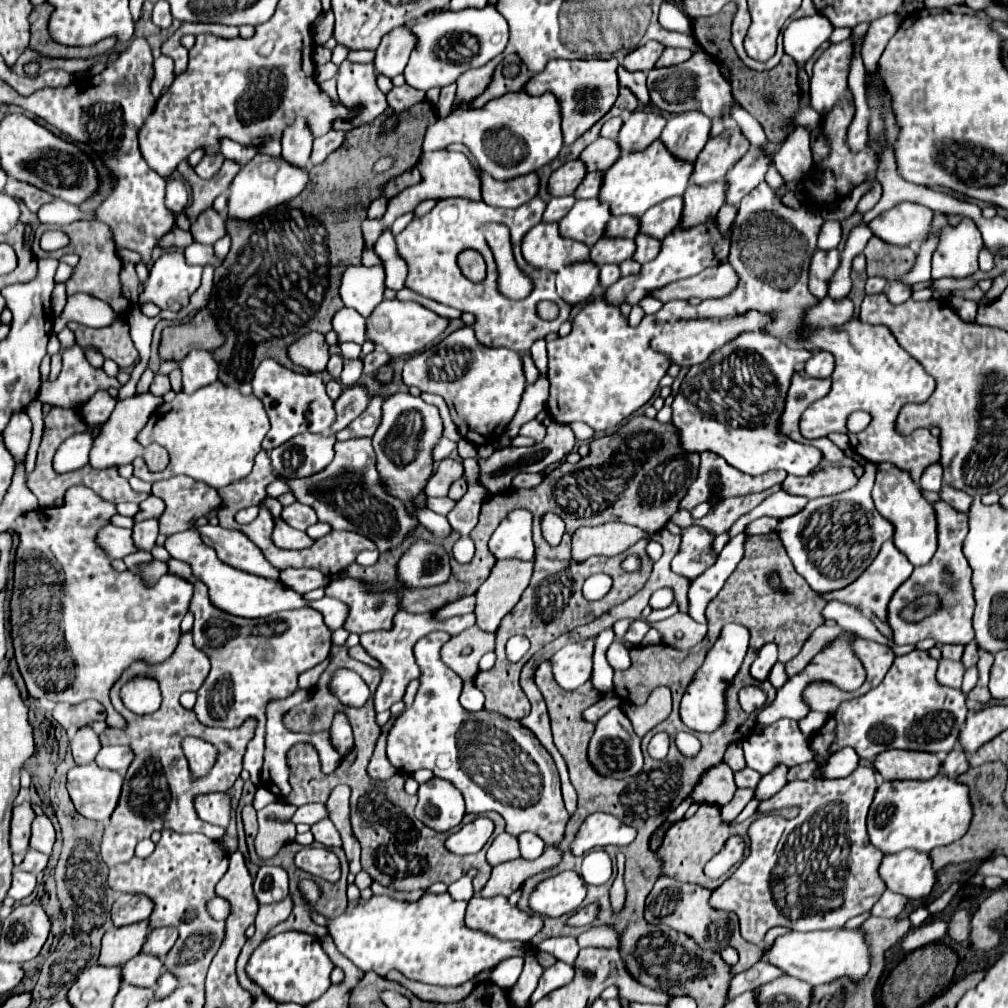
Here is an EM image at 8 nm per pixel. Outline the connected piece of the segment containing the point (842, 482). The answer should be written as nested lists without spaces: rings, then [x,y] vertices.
[[[824,466],[818,472],[812,472],[810,476],[788,476],[782,482],[782,490],[794,496],[806,496],[806,498],[820,498],[820,496],[832,496],[840,494],[848,488],[852,488],[858,482],[852,468],[846,466]]]

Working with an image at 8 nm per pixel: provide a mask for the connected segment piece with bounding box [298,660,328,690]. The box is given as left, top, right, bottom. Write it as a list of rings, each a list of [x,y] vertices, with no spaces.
[[[326,660],[326,662],[322,662],[322,664],[318,664],[316,668],[312,668],[312,670],[308,670],[308,672],[304,672],[304,674],[300,674],[300,682],[298,682],[298,684],[300,684],[300,688],[306,688],[306,690],[310,690],[310,688],[314,688],[326,664],[328,664],[328,660]]]

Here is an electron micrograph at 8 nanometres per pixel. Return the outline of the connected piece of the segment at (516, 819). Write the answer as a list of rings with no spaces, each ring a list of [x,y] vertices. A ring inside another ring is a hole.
[[[432,632],[414,646],[422,670],[420,688],[414,704],[396,720],[388,734],[390,762],[398,772],[412,774],[420,768],[428,768],[434,776],[452,780],[456,786],[460,784],[458,790],[464,790],[462,794],[468,812],[478,814],[496,810],[506,820],[508,834],[518,836],[522,832],[532,832],[538,834],[546,846],[556,846],[564,838],[570,816],[562,802],[560,776],[552,756],[528,728],[520,726],[518,720],[508,720],[502,714],[492,712],[470,714],[460,706],[458,696],[463,681],[440,658],[440,648],[448,640],[450,634]],[[530,760],[538,766],[540,776],[534,776],[534,770],[530,770]],[[466,770],[472,770],[472,776]]]

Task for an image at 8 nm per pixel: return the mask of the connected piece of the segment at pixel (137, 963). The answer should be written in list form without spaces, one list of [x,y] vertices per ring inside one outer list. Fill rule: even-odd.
[[[138,954],[136,958],[124,964],[124,982],[132,982],[134,986],[156,986],[156,980],[162,972],[162,960],[154,954]]]

